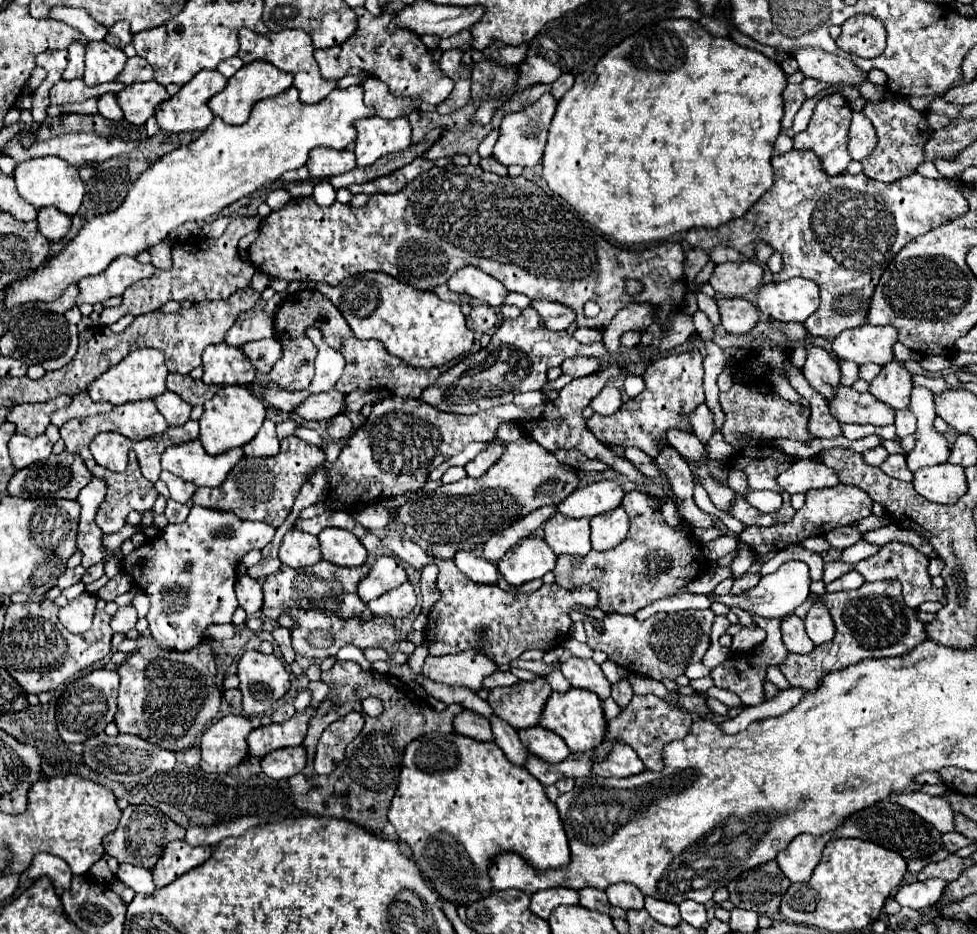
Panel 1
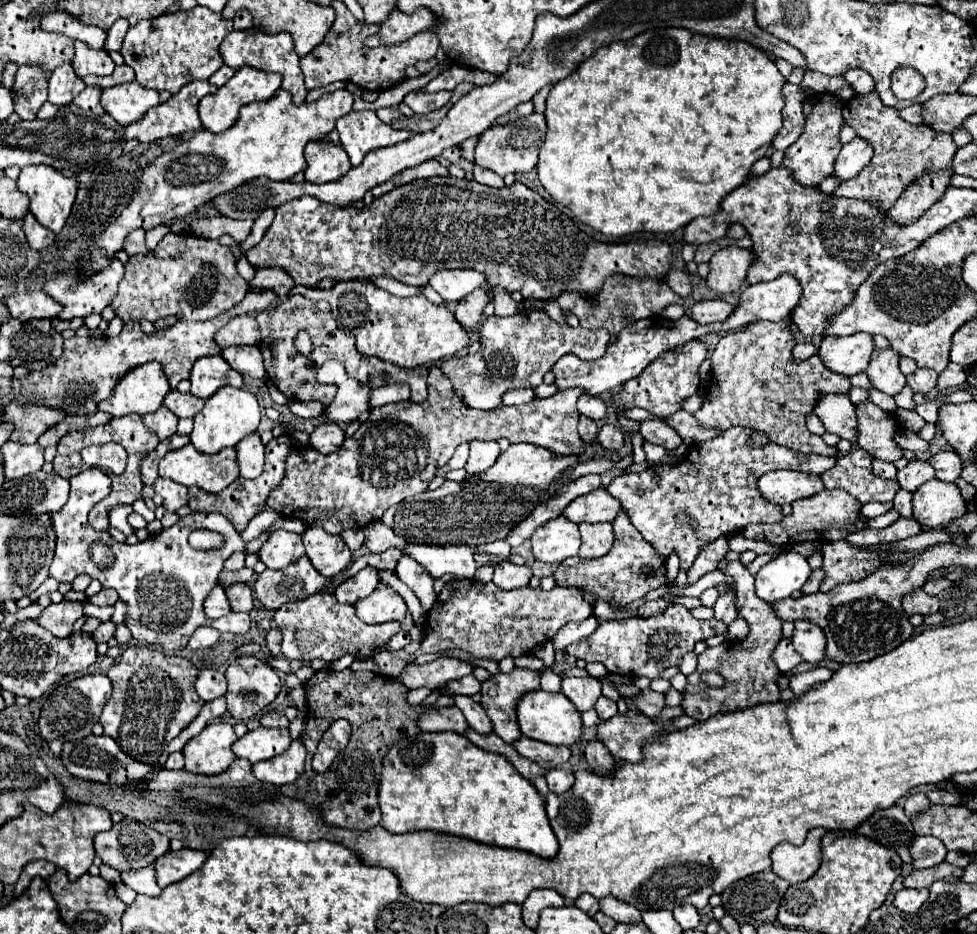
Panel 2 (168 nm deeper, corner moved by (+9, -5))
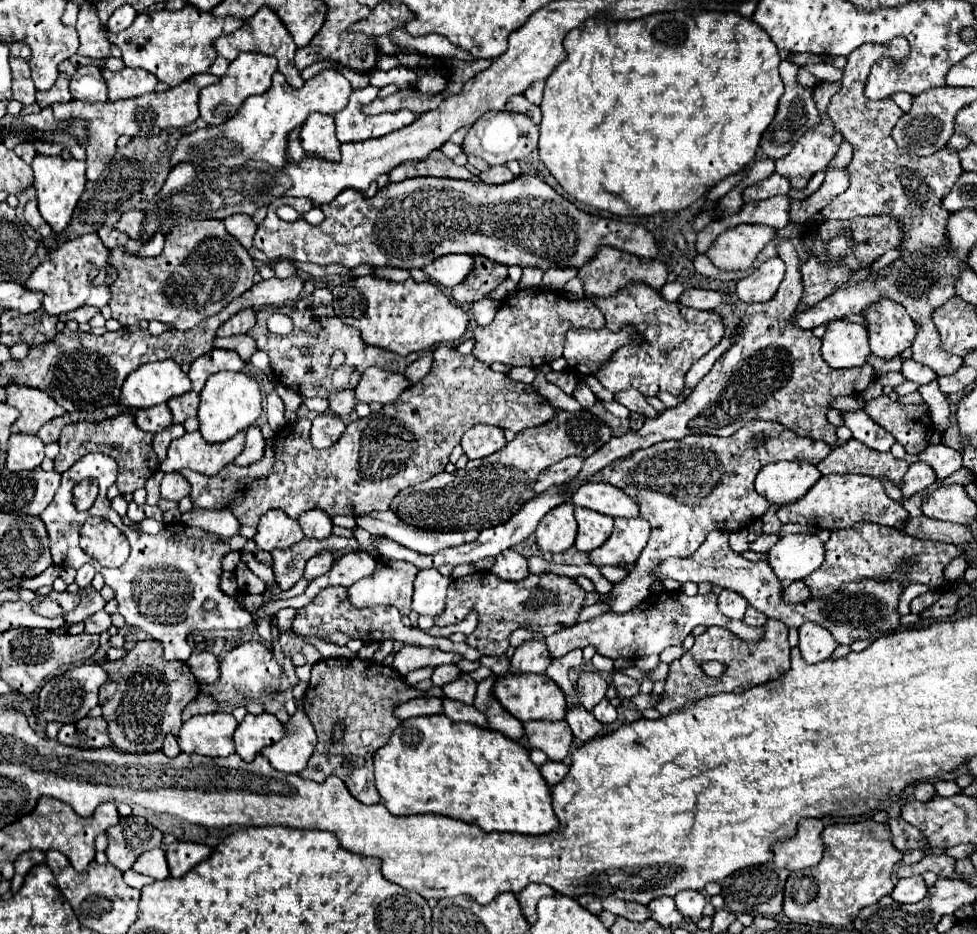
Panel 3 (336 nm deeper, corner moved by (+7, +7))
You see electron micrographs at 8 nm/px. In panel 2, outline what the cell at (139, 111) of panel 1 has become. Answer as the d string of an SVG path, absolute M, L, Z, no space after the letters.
M138 82L104 88L100 100L104 110L122 126L140 120L148 112L148 108L160 104L158 92L142 88Z

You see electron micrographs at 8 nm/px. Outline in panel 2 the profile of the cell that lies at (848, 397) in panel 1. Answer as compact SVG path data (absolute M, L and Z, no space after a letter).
M864 402L856 406L856 416L860 448L886 462L896 462L898 458L902 458L902 448L894 442L894 436L902 430L896 414L888 414L876 404Z

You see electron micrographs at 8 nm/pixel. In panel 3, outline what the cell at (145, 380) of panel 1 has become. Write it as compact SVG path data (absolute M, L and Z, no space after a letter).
M158 360L142 364L124 380L118 402L126 408L152 408L168 402L172 396L190 392L190 378L174 360Z

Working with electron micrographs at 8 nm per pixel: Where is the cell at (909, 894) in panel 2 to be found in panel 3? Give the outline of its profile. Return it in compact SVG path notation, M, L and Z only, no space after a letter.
M910 876L910 878L900 878L890 896L902 904L910 904L910 902L920 902L926 896L926 892L928 888L922 876Z

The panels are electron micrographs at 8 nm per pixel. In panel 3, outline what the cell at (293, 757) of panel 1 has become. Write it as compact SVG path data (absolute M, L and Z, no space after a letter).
M300 708L288 722L286 722L286 736L262 748L262 756L280 772L298 774L306 768L312 752L316 746L316 732L310 720L306 718L304 710Z

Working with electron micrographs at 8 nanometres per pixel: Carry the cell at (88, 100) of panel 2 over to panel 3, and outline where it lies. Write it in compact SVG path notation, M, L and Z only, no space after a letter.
M82 66L70 80L70 94L74 100L84 102L106 102L106 82L102 78L100 68L96 66Z

